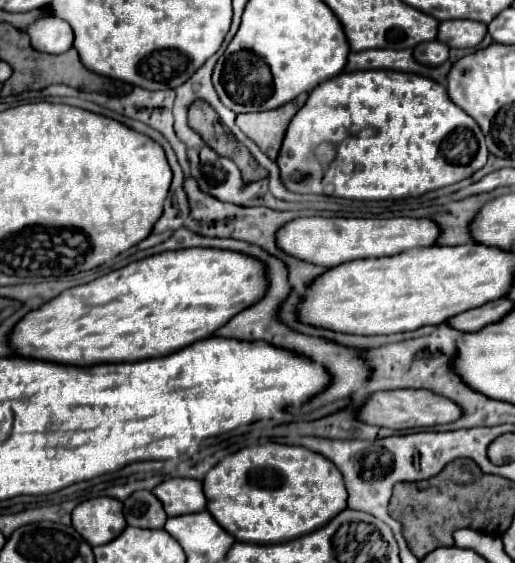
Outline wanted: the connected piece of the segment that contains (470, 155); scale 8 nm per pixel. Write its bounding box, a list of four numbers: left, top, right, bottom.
[276,69,488,201]

